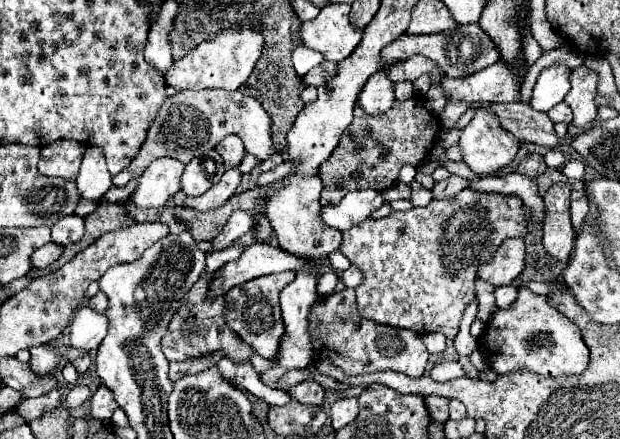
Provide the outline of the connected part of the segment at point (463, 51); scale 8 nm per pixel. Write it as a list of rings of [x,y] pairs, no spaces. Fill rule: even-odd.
[[[465,24],[465,26],[457,26],[453,30],[447,32],[437,32],[437,34],[429,34],[429,36],[413,36],[413,34],[401,34],[399,38],[395,38],[395,42],[391,42],[385,50],[383,50],[383,60],[381,60],[381,68],[385,68],[387,64],[405,60],[413,54],[423,54],[427,58],[431,58],[437,66],[443,68],[443,72],[449,78],[463,78],[469,74],[475,74],[491,64],[495,64],[501,54],[497,50],[497,46],[491,42],[491,38],[479,28],[479,24]]]

